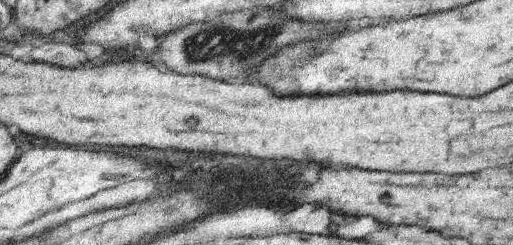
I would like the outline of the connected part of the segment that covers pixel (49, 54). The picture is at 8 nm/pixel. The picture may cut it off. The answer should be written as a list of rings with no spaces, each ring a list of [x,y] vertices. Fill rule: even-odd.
[[[59,39],[46,41],[38,53],[28,54],[33,55],[36,60],[47,61],[58,66],[68,66],[69,68],[85,65],[91,61],[83,49],[79,49],[77,45],[71,45],[71,43],[62,43]]]

